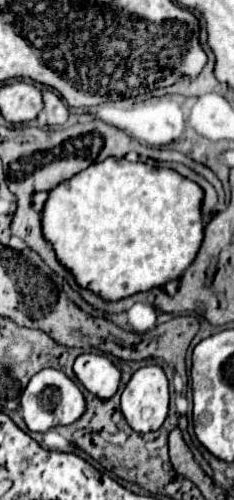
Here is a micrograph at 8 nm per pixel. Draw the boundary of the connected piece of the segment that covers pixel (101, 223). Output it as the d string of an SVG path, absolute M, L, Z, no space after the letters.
M107 158L99 164L91 164L89 168L81 170L71 180L61 182L57 188L53 188L49 192L49 200L43 208L43 234L51 242L55 254L57 254L57 260L73 272L79 286L93 290L95 294L99 294L105 300L121 300L121 298L133 296L137 292L145 292L145 290L151 290L155 286L163 286L171 280L177 280L187 270L187 266L195 260L195 256L201 248L201 242L203 242L203 214L201 214L203 196L205 194L203 194L201 186L183 178L181 174L177 174L171 168L153 168L153 166L147 166L141 162L129 162L125 158Z

